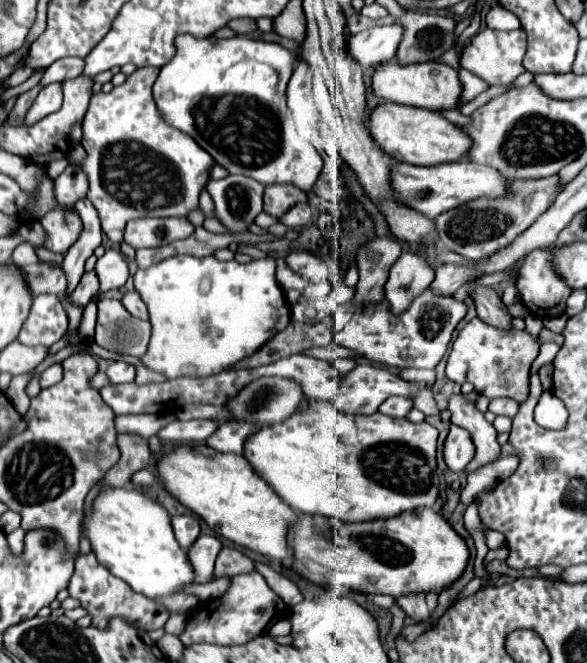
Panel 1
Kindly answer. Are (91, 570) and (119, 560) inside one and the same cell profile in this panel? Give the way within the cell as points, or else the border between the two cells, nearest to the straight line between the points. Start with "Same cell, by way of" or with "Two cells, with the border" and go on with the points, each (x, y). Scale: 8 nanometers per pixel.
Two cells, with the border (92, 550), (94, 550), (98, 561), (112, 575), (128, 583), (136, 593), (145, 595), (148, 599), (156, 600)

